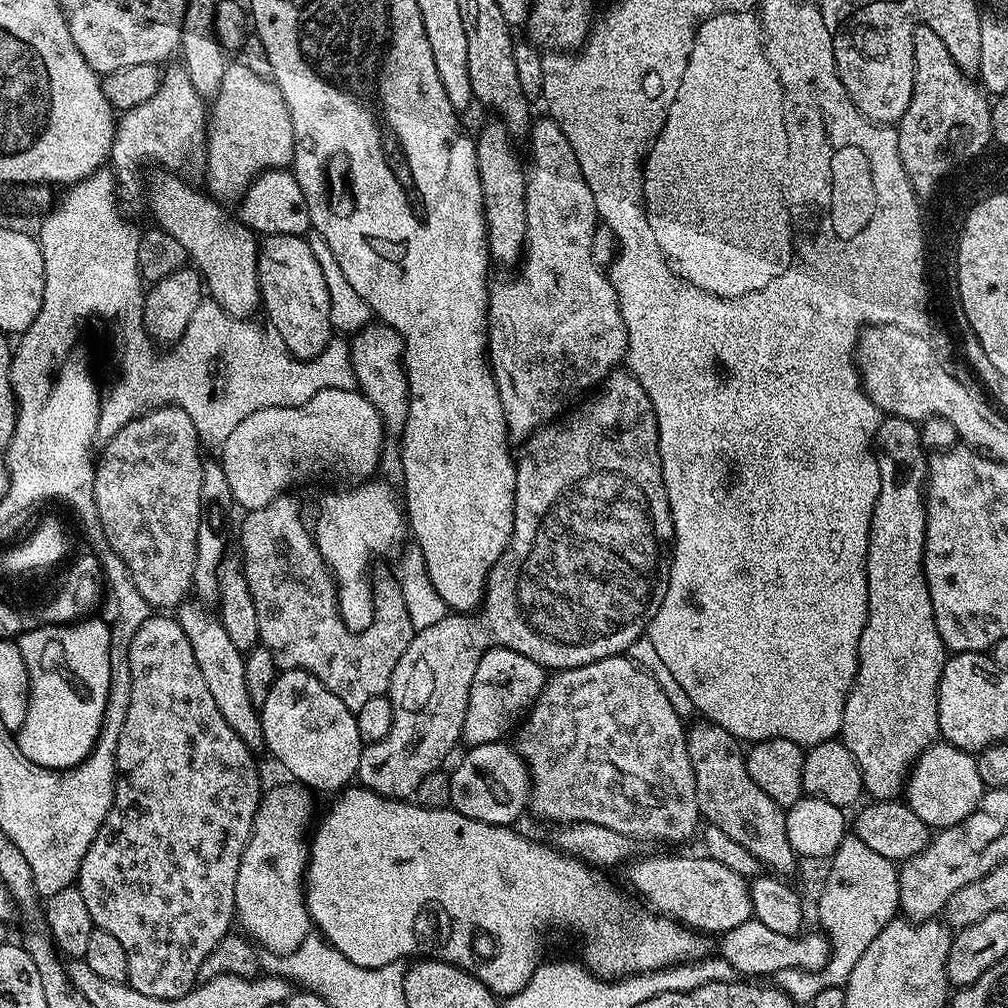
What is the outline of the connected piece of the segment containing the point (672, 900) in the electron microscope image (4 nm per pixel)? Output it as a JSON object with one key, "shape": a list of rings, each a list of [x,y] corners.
{"shape":[[[706,854],[699,855],[637,859],[631,865],[633,868],[628,872],[628,880],[633,890],[649,904],[645,904],[649,909],[688,928],[694,928],[697,932],[723,934],[753,919],[749,881],[734,874],[734,870],[729,870],[727,866],[722,866],[722,862],[714,862]]]}

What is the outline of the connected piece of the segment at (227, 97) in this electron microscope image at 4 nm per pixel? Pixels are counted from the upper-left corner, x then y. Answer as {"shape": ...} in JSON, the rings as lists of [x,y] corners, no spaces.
{"shape":[[[243,62],[229,63],[225,70],[224,77],[221,80],[221,86],[216,96],[213,96],[210,100],[210,115],[206,120],[206,165],[208,164],[208,187],[207,191],[211,193],[217,201],[225,202],[224,200],[232,200],[235,198],[243,197],[244,191],[248,189],[248,185],[256,179],[262,172],[269,170],[284,170],[289,167],[294,158],[294,130],[292,129],[292,123],[288,120],[287,115],[280,114],[276,116],[276,104],[278,108],[278,101],[280,100],[280,89],[276,87],[275,83],[269,78],[259,77],[254,74],[253,70]]]}

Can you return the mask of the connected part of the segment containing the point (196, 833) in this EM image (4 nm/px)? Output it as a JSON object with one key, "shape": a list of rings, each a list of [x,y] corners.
{"shape":[[[150,614],[142,626],[138,626],[138,634],[130,642],[128,651],[130,662],[130,706],[126,710],[126,722],[122,722],[122,734],[118,734],[118,750],[116,751],[116,789],[110,810],[98,830],[98,834],[90,842],[90,850],[86,850],[86,858],[82,858],[78,887],[90,909],[90,918],[95,927],[106,930],[106,934],[114,934],[118,938],[122,950],[126,950],[126,983],[138,994],[146,994],[150,998],[177,1000],[196,987],[196,975],[206,962],[206,958],[222,942],[225,936],[233,931],[236,920],[236,903],[234,902],[234,882],[238,882],[238,866],[242,862],[242,854],[246,850],[246,842],[252,833],[256,811],[260,805],[262,787],[260,788],[260,772],[256,769],[253,749],[248,748],[230,726],[226,726],[226,718],[218,710],[214,698],[206,682],[202,679],[202,670],[198,670],[198,662],[194,658],[194,646],[190,646],[190,638],[186,638],[186,630],[182,630],[179,619],[172,614]]]}

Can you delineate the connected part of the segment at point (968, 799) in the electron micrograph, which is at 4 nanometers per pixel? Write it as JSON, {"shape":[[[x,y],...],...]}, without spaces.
{"shape":[[[933,742],[912,765],[906,781],[906,802],[910,810],[914,810],[914,814],[918,814],[918,818],[922,818],[922,822],[928,824],[929,829],[939,830],[970,818],[970,814],[974,814],[974,810],[979,808],[980,799],[984,797],[985,791],[973,753],[964,752],[958,746],[947,742]]]}

